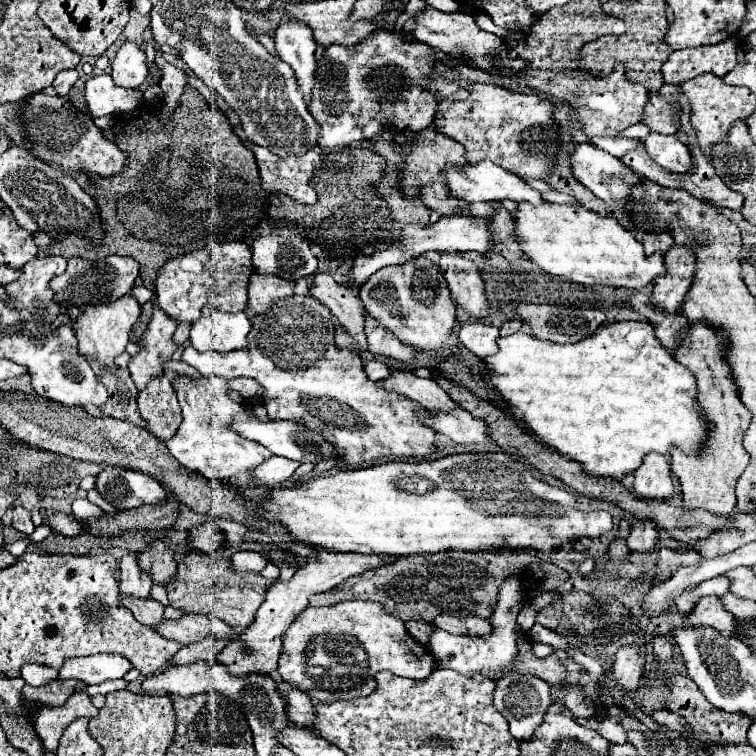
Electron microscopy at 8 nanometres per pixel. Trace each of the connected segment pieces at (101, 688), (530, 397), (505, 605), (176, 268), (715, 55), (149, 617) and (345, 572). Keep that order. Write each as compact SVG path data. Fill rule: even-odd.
M113 679L98 685L87 685L87 689L83 689L83 692L89 693L91 697L96 695L105 696L107 693L125 689L128 685L129 682L125 679Z
M615 321L607 327L601 327L599 331L595 331L591 337L575 343L575 345L559 345L553 341L539 341L533 335L527 335L523 331L517 331L509 337L499 337L497 339L499 351L495 355L489 355L483 359L485 363L485 373L483 373L483 381L489 389L495 391L495 401L503 399L509 415L515 421L523 421L525 427L537 435L543 443L547 443L549 447L557 449L561 455L569 455L573 461L581 463L583 471L587 475L595 475L595 477L613 477L613 479L621 479L627 471L635 471L643 457L649 451L657 451L667 455L669 453L669 445L677 445L681 447L681 451L689 453L689 455L697 455L701 443L707 439L709 435L709 423L705 421L705 415L697 403L697 385L695 385L695 377L691 375L689 369L681 367L681 363L677 363L673 359L673 355L657 341L653 327L647 321Z
M513 573L509 575L501 587L499 587L499 595L497 595L497 607L493 611L493 615L489 617L489 623L493 623L493 635L487 637L471 637L471 635L451 635L445 633L441 629L435 629L429 645L431 651L437 659L443 661L443 665L447 669L453 671L461 671L465 675L473 675L473 673L499 673L503 667L509 669L511 661L517 655L517 613L523 609L525 603L525 593L523 593L523 583L521 583L521 573Z
M243 241L235 243L209 243L197 251L167 259L157 271L155 295L157 305L173 319L195 323L203 305L215 303L227 313L247 309L247 283L253 273L251 247Z
M735 37L717 45L673 51L661 69L663 81L669 85L681 85L703 73L725 77L737 65L735 51L737 51Z
M121 597L121 605L127 607L133 617L147 625L147 627L155 627L157 623L161 623L163 619L163 605L155 599L129 599L129 597Z
M313 549L307 557L307 563L289 581L277 579L269 587L267 599L259 607L255 621L249 627L241 629L241 633L239 633L241 639L227 643L227 647L217 655L217 659L207 661L207 663L221 663L221 665L227 667L227 671L231 675L251 675L253 671L261 671L263 675L273 675L273 671L277 671L277 659L279 659L279 653L281 653L281 637L287 631L287 627L295 621L293 617L309 605L311 595L329 591L333 587L337 587L341 581L345 581L347 577L361 575L363 571L377 569L377 567L389 563L391 559L393 559L391 555L331 553L331 551L323 551L323 549ZM243 651L249 651L249 655L245 655Z

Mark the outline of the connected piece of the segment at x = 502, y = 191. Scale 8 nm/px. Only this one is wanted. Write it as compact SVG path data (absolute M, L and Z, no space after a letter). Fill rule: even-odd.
M483 159L481 163L465 163L463 167L457 167L457 165L449 165L445 167L443 171L443 177L445 177L445 183L449 187L449 195L451 197L457 197L457 199L463 199L467 203L477 203L477 201L501 201L501 199L511 199L511 201L529 201L533 205L539 205L543 203L539 191L531 189L523 179L519 179L517 175L513 175L511 171L505 171L503 167L495 165L493 161L489 159Z

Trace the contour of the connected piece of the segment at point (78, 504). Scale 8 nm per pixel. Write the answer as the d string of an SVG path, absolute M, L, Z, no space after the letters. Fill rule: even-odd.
M83 497L83 499L73 501L73 515L79 519L97 519L103 515L103 509Z

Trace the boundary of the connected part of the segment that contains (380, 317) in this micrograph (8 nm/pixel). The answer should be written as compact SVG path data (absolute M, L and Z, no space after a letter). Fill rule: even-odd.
M425 255L413 257L401 265L379 269L359 289L359 299L377 323L391 329L403 343L417 349L439 349L441 343L449 339L455 325L455 303L449 297L445 277L439 265L429 261Z

